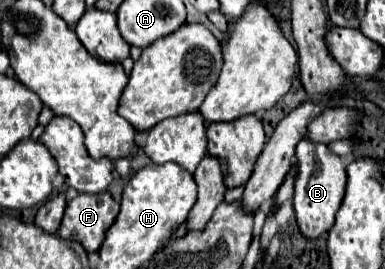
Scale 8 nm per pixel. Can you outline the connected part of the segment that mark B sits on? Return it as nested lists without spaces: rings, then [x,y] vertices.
[[[308,138],[298,142],[296,160],[298,160],[298,180],[294,188],[294,210],[298,228],[306,238],[320,238],[334,226],[334,216],[342,204],[346,190],[346,168],[342,160],[328,150],[326,144],[318,144]]]

